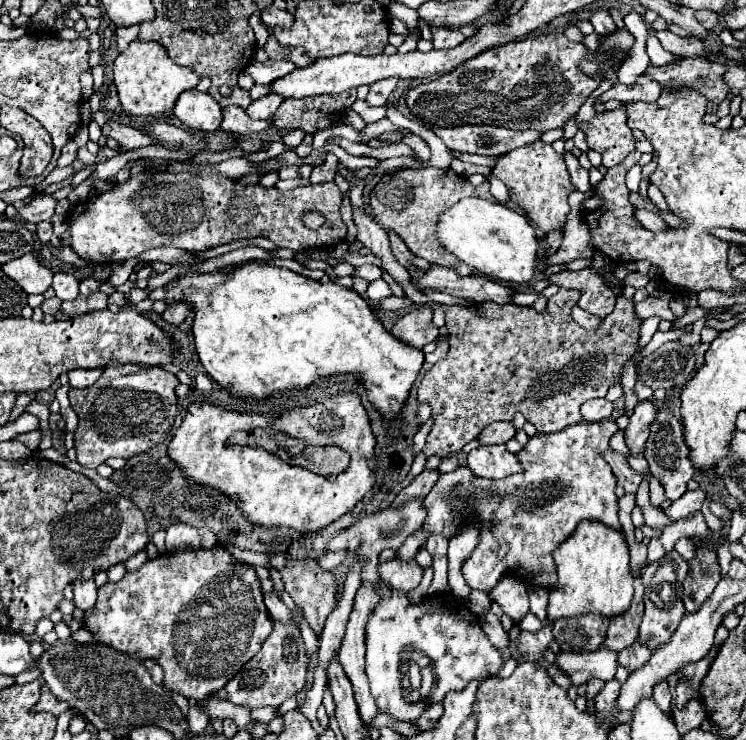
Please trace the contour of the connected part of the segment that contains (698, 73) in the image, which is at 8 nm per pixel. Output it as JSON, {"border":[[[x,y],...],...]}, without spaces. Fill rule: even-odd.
{"border":[[[682,59],[674,65],[646,69],[646,75],[654,77],[662,87],[680,87],[686,85],[702,93],[708,101],[720,105],[728,95],[728,85],[724,83],[726,65],[722,61],[708,59]]]}

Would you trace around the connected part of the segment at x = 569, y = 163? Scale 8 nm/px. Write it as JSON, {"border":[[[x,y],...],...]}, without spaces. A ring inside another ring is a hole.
{"border":[[[566,153],[566,167],[568,167],[568,173],[570,173],[570,183],[576,191],[580,193],[588,193],[592,187],[588,183],[588,171],[580,167],[578,159],[572,155],[572,153]]]}

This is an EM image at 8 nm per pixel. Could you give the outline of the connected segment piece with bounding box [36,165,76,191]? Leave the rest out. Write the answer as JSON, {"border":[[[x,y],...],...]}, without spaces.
{"border":[[[68,165],[68,167],[56,167],[42,183],[38,183],[38,187],[36,187],[36,191],[40,191],[40,189],[44,189],[44,187],[48,187],[50,183],[62,183],[64,179],[68,179],[68,177],[74,177],[76,175],[76,171],[74,171],[74,167],[72,165]]]}

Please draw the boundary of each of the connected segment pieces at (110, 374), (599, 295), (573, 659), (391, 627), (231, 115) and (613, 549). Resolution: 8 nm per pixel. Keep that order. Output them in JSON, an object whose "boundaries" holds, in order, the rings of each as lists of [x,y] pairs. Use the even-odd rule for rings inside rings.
{"boundaries":[[[[108,363],[108,367],[104,367],[102,377],[92,387],[70,389],[68,397],[72,409],[78,415],[78,427],[74,431],[74,449],[78,455],[78,463],[82,467],[98,467],[108,457],[132,457],[148,451],[156,443],[166,441],[176,417],[176,395],[174,395],[176,385],[178,385],[176,375],[164,371],[162,367]]],[[[562,271],[548,279],[558,287],[582,291],[578,307],[600,319],[604,319],[614,309],[616,295],[612,293],[612,289],[604,287],[604,281],[594,271]]],[[[594,651],[594,653],[558,653],[554,667],[570,677],[572,687],[580,687],[592,677],[610,681],[618,667],[617,651]]],[[[392,593],[388,599],[382,599],[382,601],[374,607],[374,611],[372,611],[372,615],[370,615],[368,623],[366,623],[366,675],[368,675],[368,679],[370,679],[372,697],[376,699],[376,703],[378,703],[378,707],[380,707],[382,713],[388,713],[388,715],[392,715],[392,717],[398,719],[398,721],[412,721],[412,719],[416,719],[416,715],[422,715],[428,705],[440,703],[448,691],[460,691],[460,689],[464,689],[472,679],[476,679],[476,681],[482,683],[484,679],[498,675],[498,671],[500,671],[500,667],[502,667],[502,655],[500,655],[500,651],[498,651],[496,647],[492,647],[492,643],[488,641],[488,637],[482,633],[480,621],[478,621],[478,617],[476,617],[474,613],[470,613],[468,609],[448,609],[448,607],[444,607],[444,605],[440,605],[440,603],[428,603],[428,601],[426,601],[426,603],[420,603],[420,605],[412,605],[408,599],[398,599],[398,597],[402,597],[402,595]],[[404,661],[408,663],[406,669],[402,669],[402,663],[404,663]]],[[[230,105],[230,107],[222,109],[222,125],[220,125],[220,129],[226,131],[226,133],[252,135],[252,133],[266,131],[268,127],[270,127],[268,121],[254,121],[254,119],[250,119],[242,107]]],[[[584,521],[576,525],[576,531],[554,551],[554,563],[558,571],[558,585],[550,591],[550,621],[592,611],[606,617],[616,617],[630,607],[634,577],[630,569],[628,545],[620,533],[612,531],[604,523]]]]}

